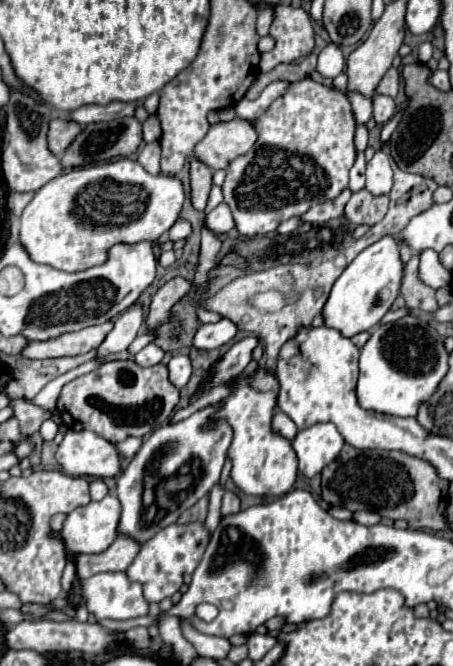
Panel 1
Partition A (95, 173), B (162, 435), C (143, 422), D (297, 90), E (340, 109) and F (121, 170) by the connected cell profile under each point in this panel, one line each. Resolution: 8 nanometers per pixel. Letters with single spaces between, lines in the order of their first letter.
A F
B
C
D E

